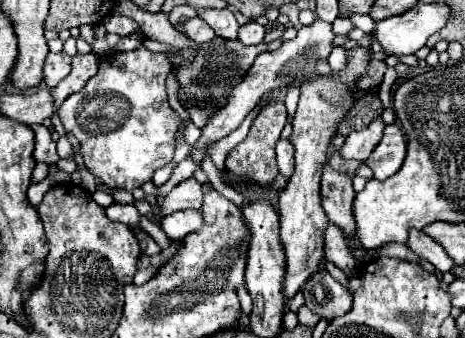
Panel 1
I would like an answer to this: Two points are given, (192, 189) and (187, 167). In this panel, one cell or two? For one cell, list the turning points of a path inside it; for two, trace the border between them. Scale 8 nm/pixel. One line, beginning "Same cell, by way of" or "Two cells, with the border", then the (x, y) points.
Two cells, with the border (165, 197), (178, 184), (193, 178)

